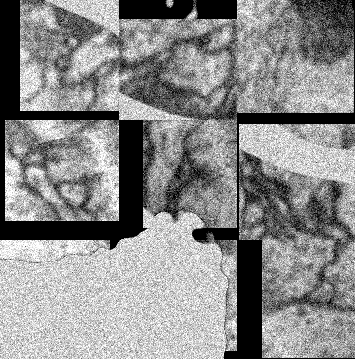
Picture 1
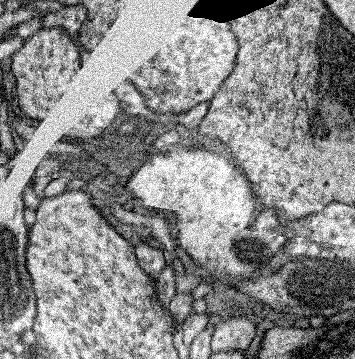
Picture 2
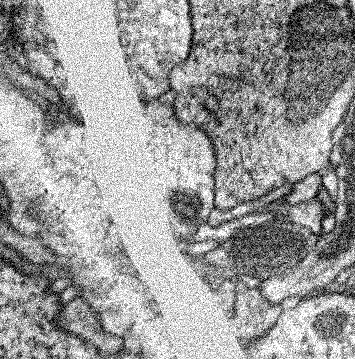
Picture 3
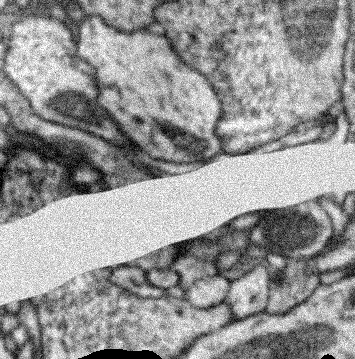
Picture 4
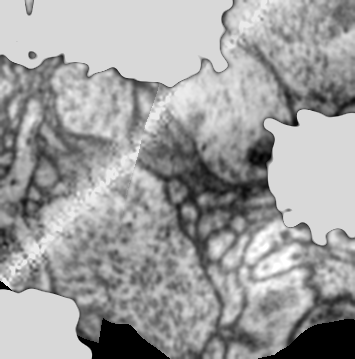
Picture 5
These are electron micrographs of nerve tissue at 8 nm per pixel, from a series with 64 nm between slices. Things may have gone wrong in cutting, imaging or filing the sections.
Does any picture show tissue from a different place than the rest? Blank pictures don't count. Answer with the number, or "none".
none

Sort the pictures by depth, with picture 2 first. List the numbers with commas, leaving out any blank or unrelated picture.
2, 5, 1, 3, 4

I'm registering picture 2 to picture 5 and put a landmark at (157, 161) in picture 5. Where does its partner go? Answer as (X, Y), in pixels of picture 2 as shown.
(126, 231)

